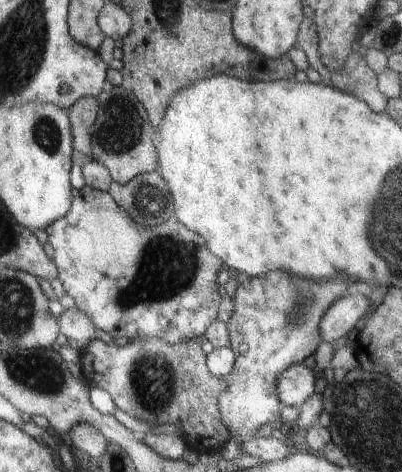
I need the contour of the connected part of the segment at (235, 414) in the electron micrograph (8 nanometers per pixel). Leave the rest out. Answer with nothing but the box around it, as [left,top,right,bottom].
[218,271,347,451]

